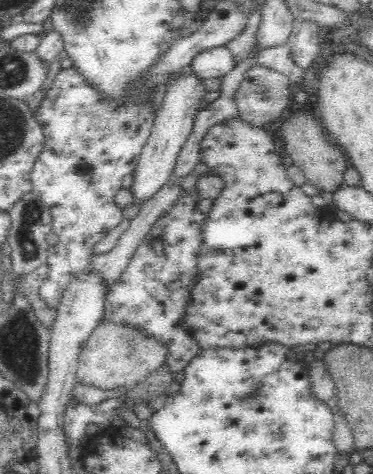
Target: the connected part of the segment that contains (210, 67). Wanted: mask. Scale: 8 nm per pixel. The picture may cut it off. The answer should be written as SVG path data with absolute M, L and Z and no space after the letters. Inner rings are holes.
M226 46L204 49L194 57L190 66L202 78L222 78L236 67L237 61Z

